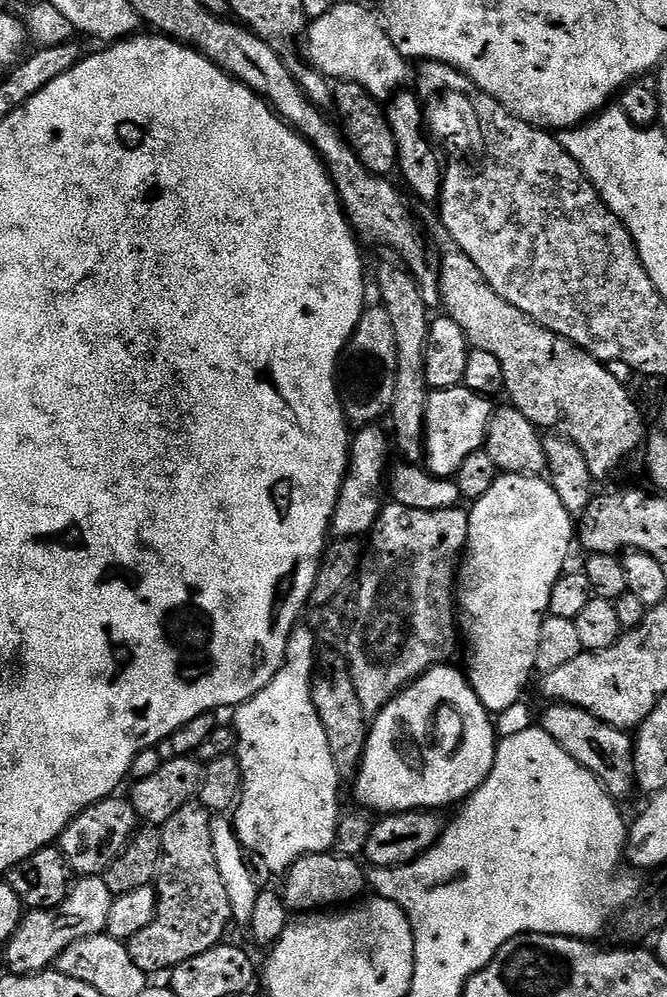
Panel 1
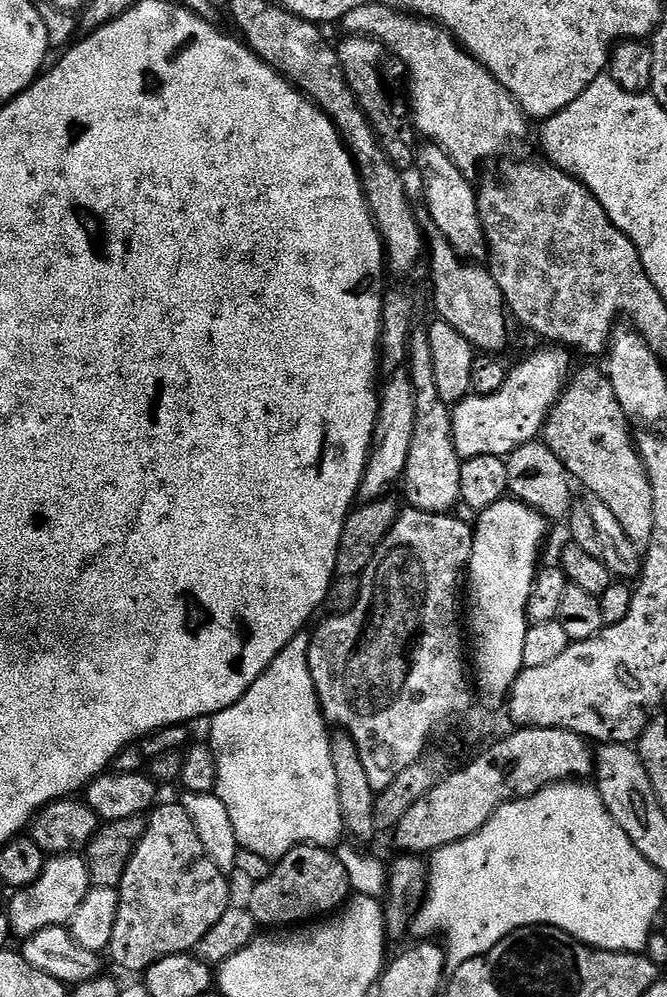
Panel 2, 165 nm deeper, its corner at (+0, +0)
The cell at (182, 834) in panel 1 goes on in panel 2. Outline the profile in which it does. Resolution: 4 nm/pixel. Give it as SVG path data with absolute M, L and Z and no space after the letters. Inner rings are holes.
M172 802L172 804L157 803L151 809L147 821L148 828L144 831L143 838L138 842L138 846L126 866L126 874L122 874L122 882L118 889L120 894L118 918L114 922L114 934L110 934L110 942L106 949L107 955L112 955L112 960L118 967L125 968L128 972L137 972L137 974L147 972L150 966L154 966L154 962L158 962L162 958L191 953L198 946L198 942L202 942L202 938L206 938L206 934L210 934L212 927L218 923L218 918L222 918L222 914L226 914L226 910L230 906L230 900L228 900L229 877L220 872L218 866L214 866L214 862L210 862L202 842L198 842L198 830L194 830L194 822L190 822L190 814L186 814L184 807L178 802Z

